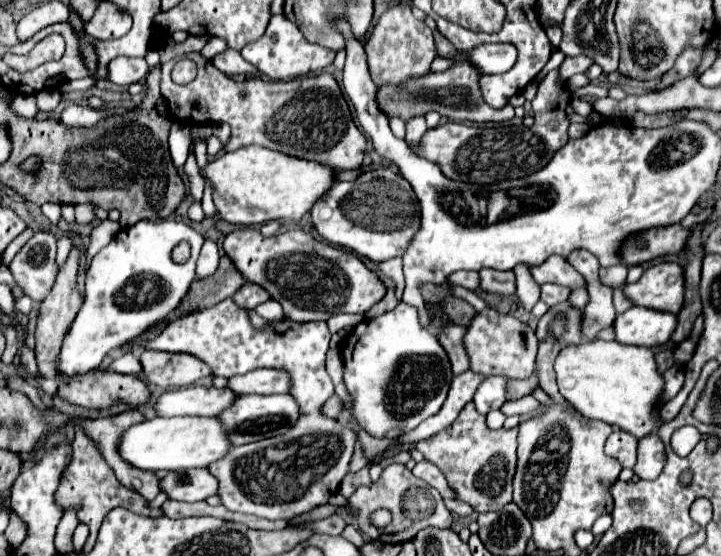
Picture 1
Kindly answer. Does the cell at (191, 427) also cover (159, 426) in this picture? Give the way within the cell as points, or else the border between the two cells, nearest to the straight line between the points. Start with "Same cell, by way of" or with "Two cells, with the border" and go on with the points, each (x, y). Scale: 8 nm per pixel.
Same cell, by way of (175, 425)

